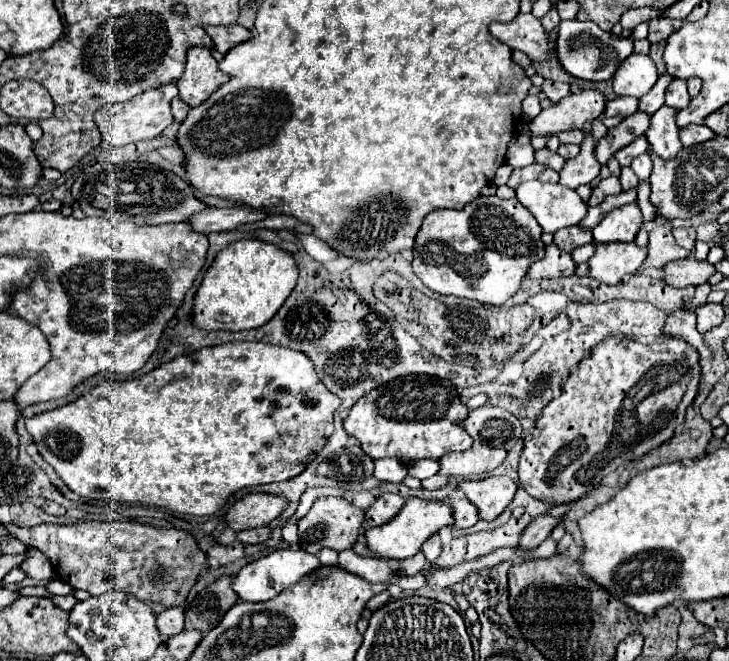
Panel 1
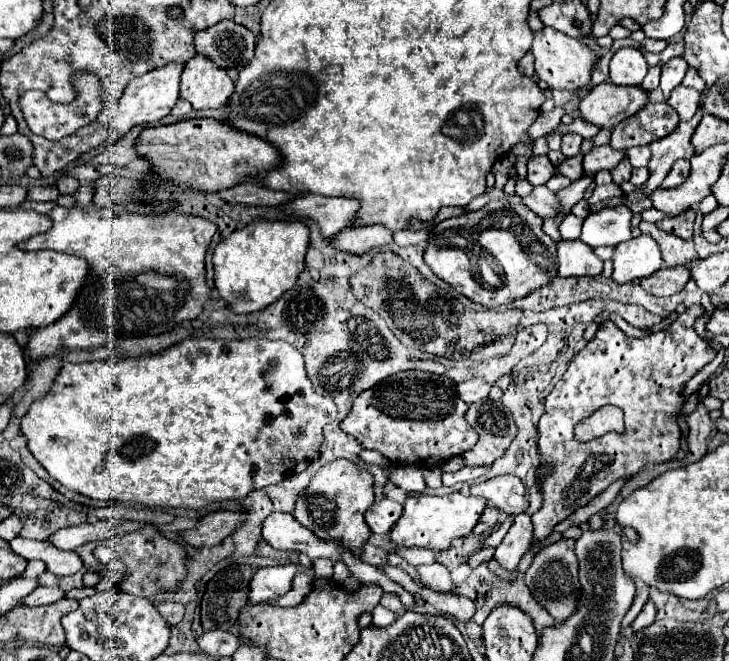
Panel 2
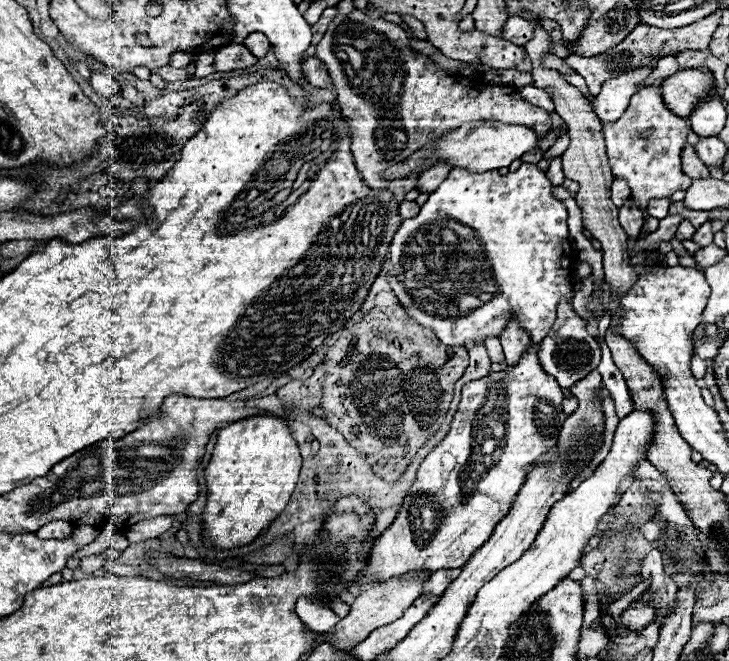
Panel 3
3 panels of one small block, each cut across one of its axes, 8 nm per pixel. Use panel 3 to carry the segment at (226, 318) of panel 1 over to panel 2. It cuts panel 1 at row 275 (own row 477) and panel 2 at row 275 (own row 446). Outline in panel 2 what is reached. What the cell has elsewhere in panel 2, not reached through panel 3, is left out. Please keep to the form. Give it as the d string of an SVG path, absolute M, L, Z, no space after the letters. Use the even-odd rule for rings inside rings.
M258 218L244 226L242 230L232 232L226 240L222 240L214 250L214 286L220 298L228 304L228 308L236 314L260 312L272 302L276 302L284 292L288 292L304 270L304 254L308 250L308 226L300 220L284 222L284 220L264 220Z

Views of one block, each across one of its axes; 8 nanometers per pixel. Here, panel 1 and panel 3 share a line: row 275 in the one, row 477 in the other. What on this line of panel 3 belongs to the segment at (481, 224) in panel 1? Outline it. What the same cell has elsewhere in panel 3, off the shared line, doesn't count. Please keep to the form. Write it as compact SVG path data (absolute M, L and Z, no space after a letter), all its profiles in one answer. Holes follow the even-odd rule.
M530 344L526 356L522 356L514 368L492 372L490 376L464 384L448 434L424 458L416 472L416 482L404 498L402 510L372 548L370 560L362 570L362 580L366 580L368 586L412 570L436 572L442 568L462 568L470 556L490 540L498 522L508 514L514 496L526 480L526 468L534 464L538 456L556 448L558 432L566 420L562 412L562 390L554 378L542 372L536 356L538 348L538 344Z

